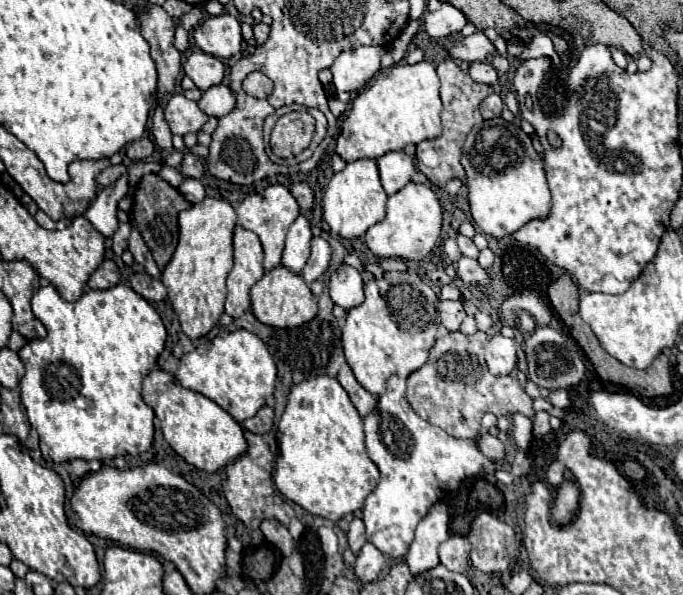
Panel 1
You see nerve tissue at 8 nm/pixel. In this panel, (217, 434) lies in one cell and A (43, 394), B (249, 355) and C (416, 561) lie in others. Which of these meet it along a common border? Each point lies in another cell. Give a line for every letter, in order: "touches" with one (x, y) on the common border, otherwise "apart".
A: touches (142, 395)
B: touches (207, 397)
C: apart

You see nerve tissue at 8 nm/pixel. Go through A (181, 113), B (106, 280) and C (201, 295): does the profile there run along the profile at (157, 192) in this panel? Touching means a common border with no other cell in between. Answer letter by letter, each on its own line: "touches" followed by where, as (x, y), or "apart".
A: apart
B: apart
C: touches (178, 234)

